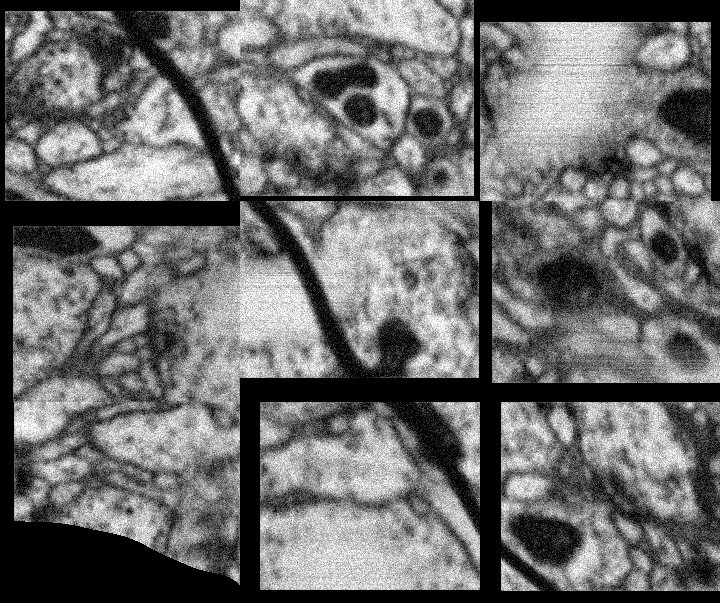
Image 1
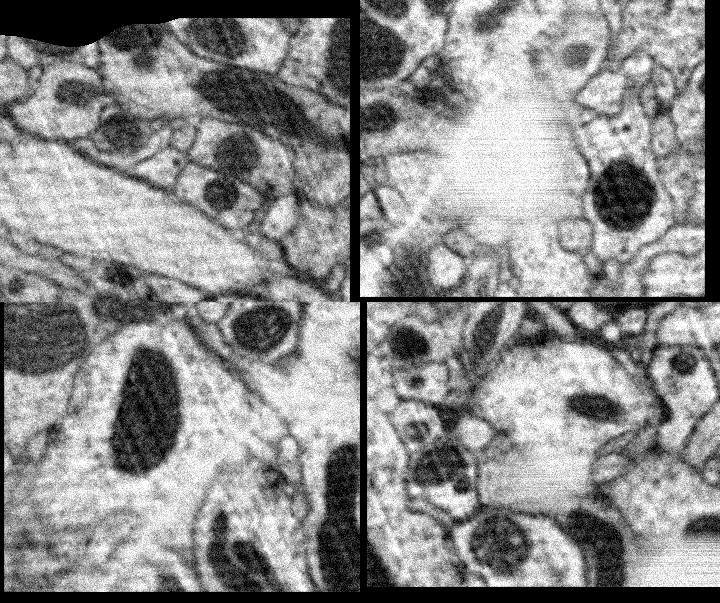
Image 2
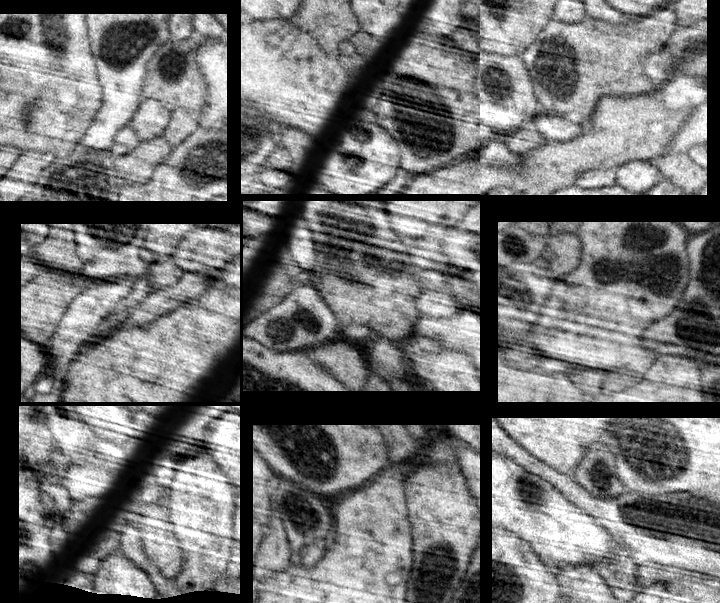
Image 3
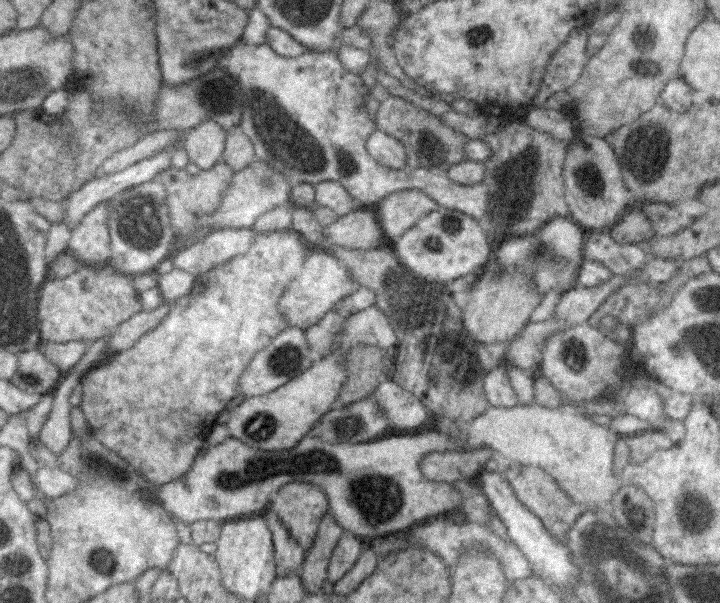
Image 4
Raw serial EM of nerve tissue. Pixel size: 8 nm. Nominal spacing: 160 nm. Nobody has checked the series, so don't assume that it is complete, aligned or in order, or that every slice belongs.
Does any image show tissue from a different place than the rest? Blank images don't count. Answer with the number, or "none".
1

